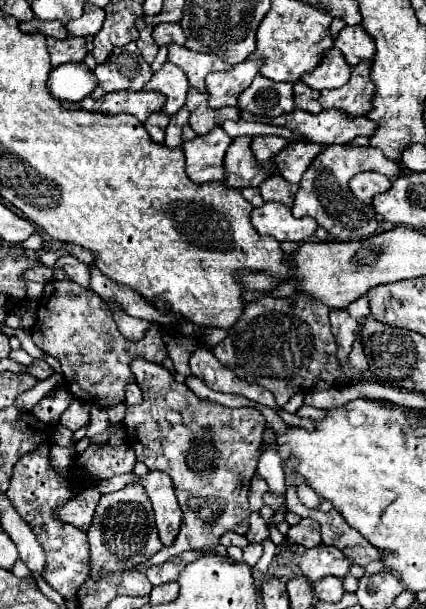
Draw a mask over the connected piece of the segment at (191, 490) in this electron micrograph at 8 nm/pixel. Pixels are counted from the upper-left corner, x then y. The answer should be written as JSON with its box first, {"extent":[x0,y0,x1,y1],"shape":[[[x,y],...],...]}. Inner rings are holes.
{"extent":[124,359,266,567],"shape":[[[134,359],[130,369],[144,393],[140,405],[126,409],[124,427],[134,441],[130,445],[136,451],[138,461],[146,463],[149,470],[164,471],[172,477],[176,499],[182,509],[182,527],[176,541],[140,567],[160,565],[190,549],[216,547],[220,537],[228,531],[246,535],[250,517],[248,487],[250,477],[256,473],[262,433],[266,427],[262,413],[248,407],[230,409],[200,399],[158,363]],[[172,411],[180,411],[182,415],[170,415]]]}

